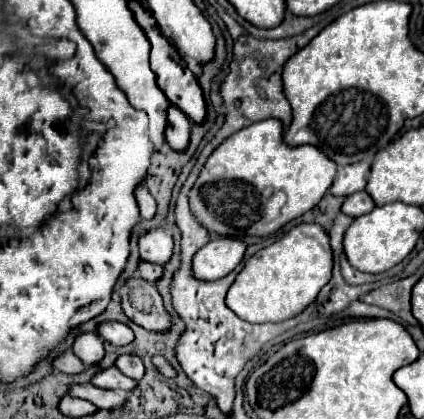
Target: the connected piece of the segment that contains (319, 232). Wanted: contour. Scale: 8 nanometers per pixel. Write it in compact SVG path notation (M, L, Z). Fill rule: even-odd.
M299 224L271 246L253 254L231 284L225 304L251 324L283 322L303 312L331 280L333 254L329 236L319 224Z

